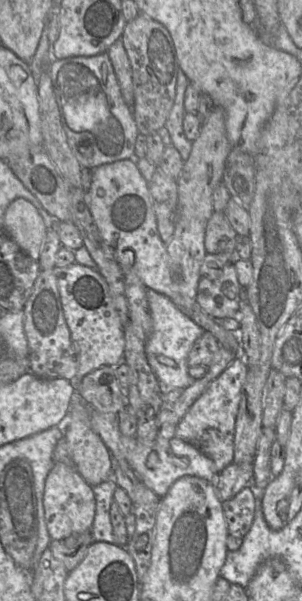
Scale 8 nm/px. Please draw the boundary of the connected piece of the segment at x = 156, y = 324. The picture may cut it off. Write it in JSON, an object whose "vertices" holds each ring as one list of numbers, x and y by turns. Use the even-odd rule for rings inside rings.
{"vertices":[[147,289,146,297,152,320,152,332,145,345,148,364,160,384,162,394,167,394,173,389,184,390,195,381,189,375,189,352,205,330,165,295]]}

